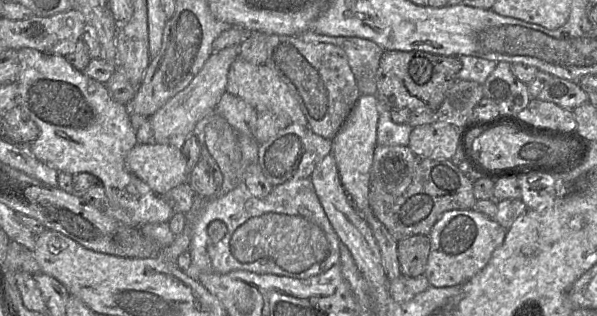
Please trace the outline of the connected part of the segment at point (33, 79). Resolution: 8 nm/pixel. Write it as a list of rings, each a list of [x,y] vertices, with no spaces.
[[[30,48],[18,50],[21,69],[16,83],[20,106],[28,113],[39,129],[38,137],[29,146],[29,151],[38,161],[70,175],[89,173],[99,179],[107,199],[114,207],[124,209],[134,226],[146,223],[168,223],[175,212],[145,182],[132,174],[125,164],[127,154],[138,145],[130,122],[128,105],[114,101],[105,86],[76,70],[65,57],[45,54]]]

